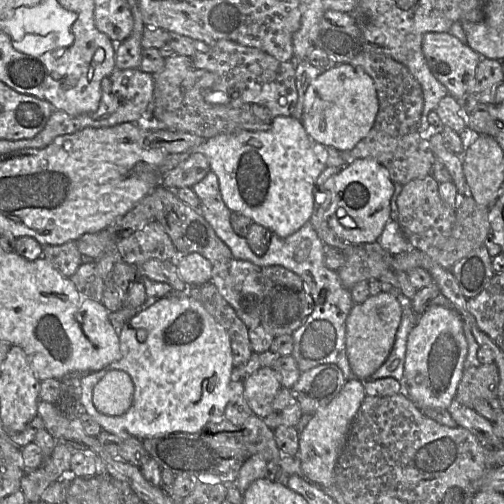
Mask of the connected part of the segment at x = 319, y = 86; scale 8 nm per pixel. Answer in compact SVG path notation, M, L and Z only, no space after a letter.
M339 63L309 84L301 122L314 142L348 152L373 129L378 110L377 92L371 77L362 67Z

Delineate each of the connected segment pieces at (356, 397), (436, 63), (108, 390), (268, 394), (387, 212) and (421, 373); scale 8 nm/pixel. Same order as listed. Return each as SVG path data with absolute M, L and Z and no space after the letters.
M357 378L346 381L340 392L324 407L318 409L299 433L296 457L300 461L303 477L309 482L326 488L335 484L335 467L343 451L351 425L366 397L364 382Z
M428 32L422 38L422 51L434 77L458 101L464 100L481 57L467 44L447 32Z
M109 370L93 388L96 409L108 416L121 416L131 407L134 384L123 370Z
M261 367L243 381L244 395L253 413L264 419L282 388L278 373L271 367Z
M372 158L357 159L344 166L334 179L334 195L327 210L327 225L342 240L366 244L379 240L391 219L391 198L395 187L387 169Z
M437 304L428 306L419 316L418 322L407 338L405 372L402 380L403 392L418 408L447 410L455 399L458 385L464 373L464 362L468 353L468 343L464 334L464 322L460 315L449 307Z

